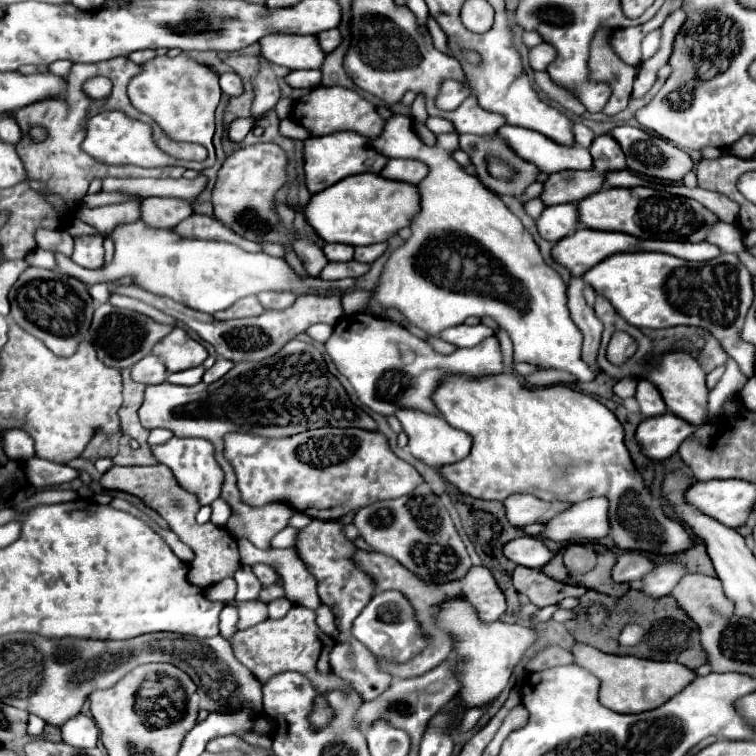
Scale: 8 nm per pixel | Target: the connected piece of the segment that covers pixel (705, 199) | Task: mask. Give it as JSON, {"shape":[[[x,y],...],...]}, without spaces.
{"shape":[[[667,185],[665,187],[669,193],[675,195],[683,195],[683,197],[691,197],[697,199],[701,205],[705,205],[707,209],[715,213],[719,220],[726,223],[734,222],[734,217],[737,217],[739,205],[728,197],[713,191],[705,191],[699,187],[685,187],[685,185]]]}

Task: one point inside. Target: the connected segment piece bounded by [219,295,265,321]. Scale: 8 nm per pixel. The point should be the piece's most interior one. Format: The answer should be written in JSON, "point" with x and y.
{"point":[250,305]}

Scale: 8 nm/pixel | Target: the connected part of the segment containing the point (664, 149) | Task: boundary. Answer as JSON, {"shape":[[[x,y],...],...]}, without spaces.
{"shape":[[[623,125],[623,127],[615,127],[611,131],[611,137],[621,145],[623,153],[627,157],[627,167],[635,173],[649,175],[649,177],[659,177],[659,179],[669,179],[669,181],[681,181],[683,175],[693,169],[693,161],[685,151],[681,151],[679,147],[669,145],[667,139],[663,139],[655,133],[647,133],[647,131],[637,129],[637,127]]]}

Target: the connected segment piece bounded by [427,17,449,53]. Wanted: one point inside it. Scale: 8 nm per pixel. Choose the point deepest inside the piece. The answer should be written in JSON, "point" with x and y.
{"point":[439,40]}

